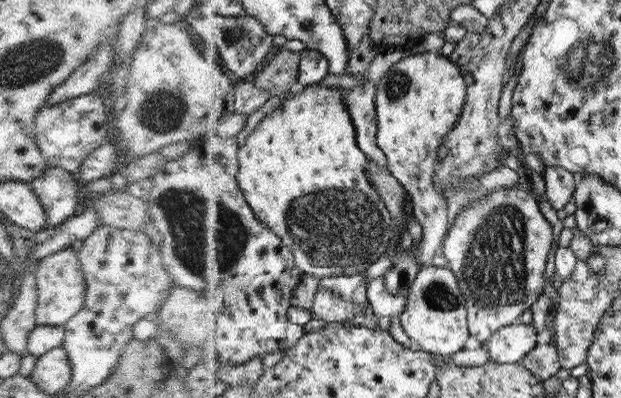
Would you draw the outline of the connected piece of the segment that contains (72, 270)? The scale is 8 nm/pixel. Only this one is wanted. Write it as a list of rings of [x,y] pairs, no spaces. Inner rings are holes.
[[[70,247],[42,258],[37,264],[36,286],[38,302],[36,305],[36,323],[44,326],[64,326],[78,314],[85,301],[86,281],[77,253]]]

